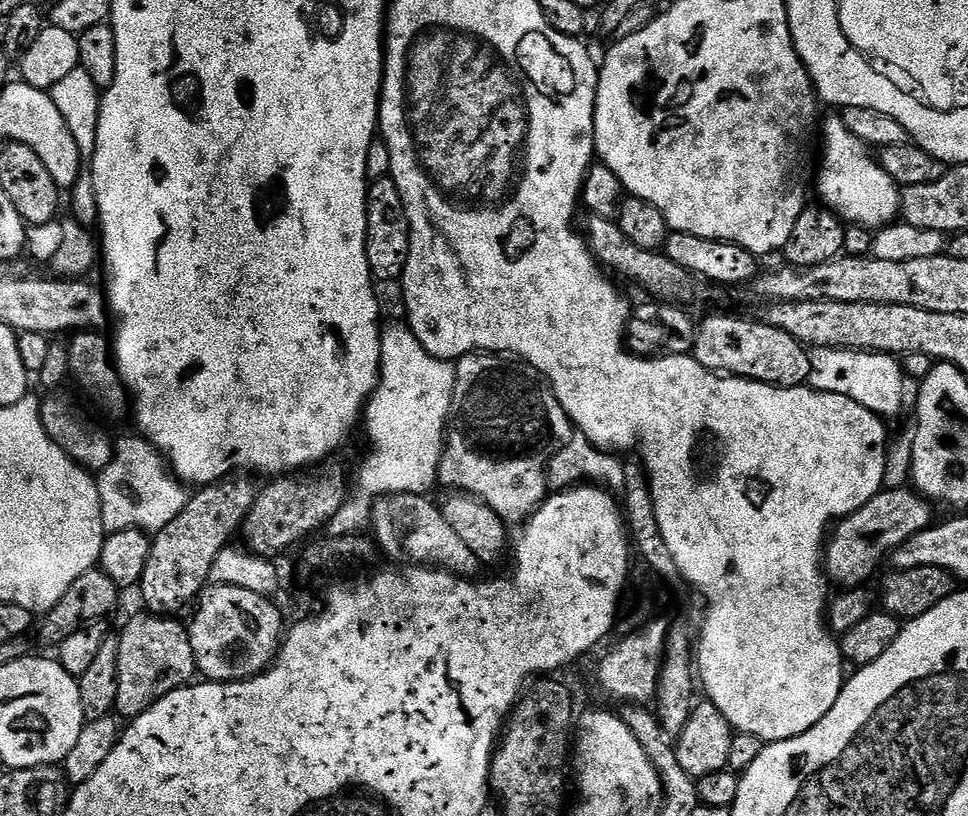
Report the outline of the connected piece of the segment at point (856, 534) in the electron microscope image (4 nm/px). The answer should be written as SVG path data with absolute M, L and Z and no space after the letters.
M885 487L874 498L870 498L866 506L851 512L835 525L822 556L822 567L827 579L833 585L844 584L840 586L845 589L855 589L863 585L863 580L870 579L872 571L883 560L885 563L889 554L901 548L907 540L914 538L919 532L925 532L926 529L933 527L932 511L933 505L911 487Z

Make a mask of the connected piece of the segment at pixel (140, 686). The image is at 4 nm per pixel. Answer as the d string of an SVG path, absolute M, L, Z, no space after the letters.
M164 614L136 616L116 640L118 646L118 694L115 711L127 718L141 716L163 696L193 683L196 659L187 627Z

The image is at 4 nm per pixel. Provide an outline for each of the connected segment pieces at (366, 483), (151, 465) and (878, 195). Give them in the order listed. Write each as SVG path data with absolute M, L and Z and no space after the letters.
M407 323L392 324L385 327L380 334L380 383L376 385L376 391L372 394L372 399L366 405L366 424L368 420L368 436L372 439L372 453L364 460L364 465L360 468L360 488L364 492L369 492L372 498L382 496L419 496L427 493L428 487L437 481L440 467L440 455L444 452L444 433L448 423L448 407L452 401L452 391L454 390L454 378L456 377L455 367L447 360L435 360L414 338L414 334L408 329Z
M139 434L124 436L120 441L115 441L112 460L95 477L95 482L97 496L100 499L100 522L103 531L108 534L135 528L145 534L161 532L166 526L170 526L170 522L178 514L182 514L190 495L189 489L166 469L166 462L156 448Z
M832 115L836 116L824 120L824 149L820 152L820 173L816 176L819 203L849 225L879 230L899 217L901 189L882 170L869 145L846 130L843 115Z

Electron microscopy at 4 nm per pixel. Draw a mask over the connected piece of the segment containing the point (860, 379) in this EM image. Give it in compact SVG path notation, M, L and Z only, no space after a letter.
M812 348L808 357L808 384L817 392L829 392L838 396L845 396L858 406L866 406L875 416L889 418L900 412L900 395L904 392L905 373L902 364L895 356L887 352L854 352L851 348Z

